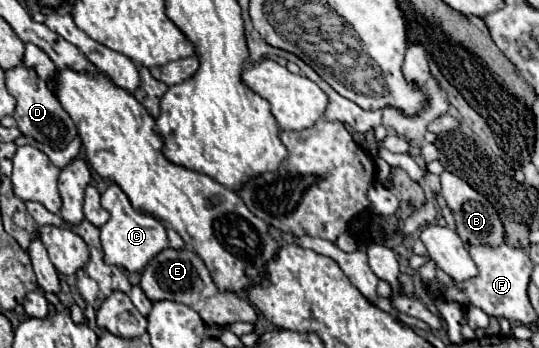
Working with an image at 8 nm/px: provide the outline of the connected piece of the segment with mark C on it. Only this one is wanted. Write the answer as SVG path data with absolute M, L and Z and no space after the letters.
M110 183L108 189L102 193L102 207L110 213L110 219L100 227L100 241L104 251L104 261L108 265L118 265L126 271L142 271L146 263L158 255L162 249L168 247L168 237L164 225L150 213L140 213L132 207L126 193L116 185Z

